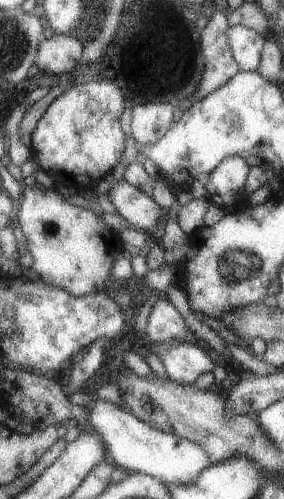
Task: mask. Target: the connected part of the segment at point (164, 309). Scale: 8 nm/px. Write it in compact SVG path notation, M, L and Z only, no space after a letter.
M159 297L153 307L146 322L146 335L151 342L166 341L167 339L177 342L197 343L194 335L184 323L184 319L163 297Z

